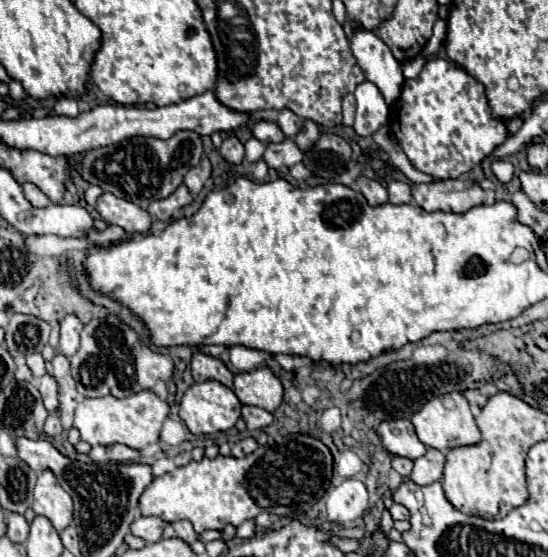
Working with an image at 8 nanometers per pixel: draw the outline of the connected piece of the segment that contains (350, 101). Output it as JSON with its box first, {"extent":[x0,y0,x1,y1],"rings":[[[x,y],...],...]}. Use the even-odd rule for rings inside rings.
{"extent":[342,94,356,126],"rings":[[[346,94],[344,100],[342,100],[342,116],[344,116],[342,124],[344,124],[344,126],[352,126],[352,122],[354,122],[354,112],[356,112],[356,100],[354,100],[352,94]]]}

